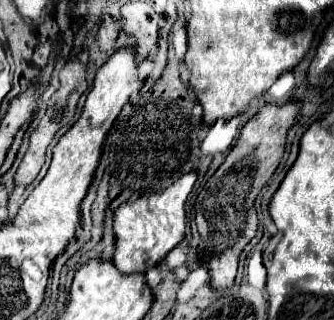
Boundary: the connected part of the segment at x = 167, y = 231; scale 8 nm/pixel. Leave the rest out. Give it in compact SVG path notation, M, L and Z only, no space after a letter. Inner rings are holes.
M189 171L183 179L177 179L163 193L155 193L151 197L139 197L133 203L123 203L115 209L115 267L129 273L143 273L147 267L155 267L165 255L177 247L185 237L185 199L191 193L197 181L197 171Z

